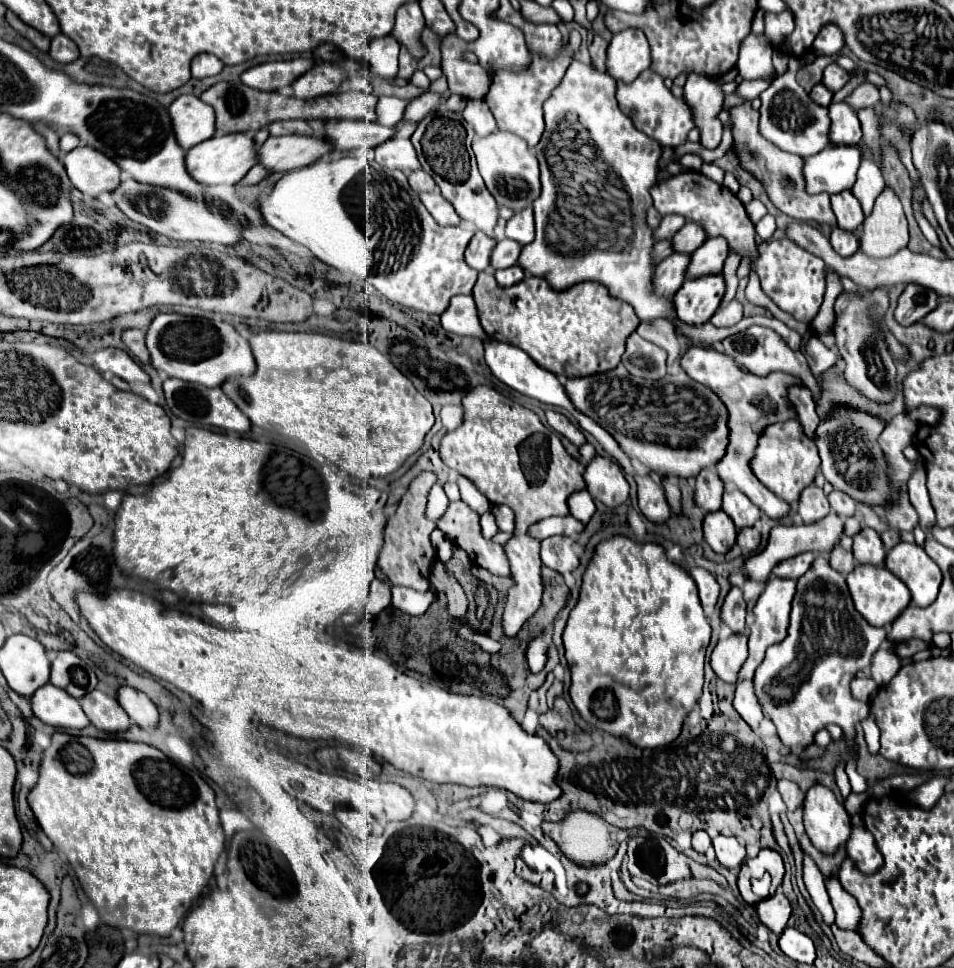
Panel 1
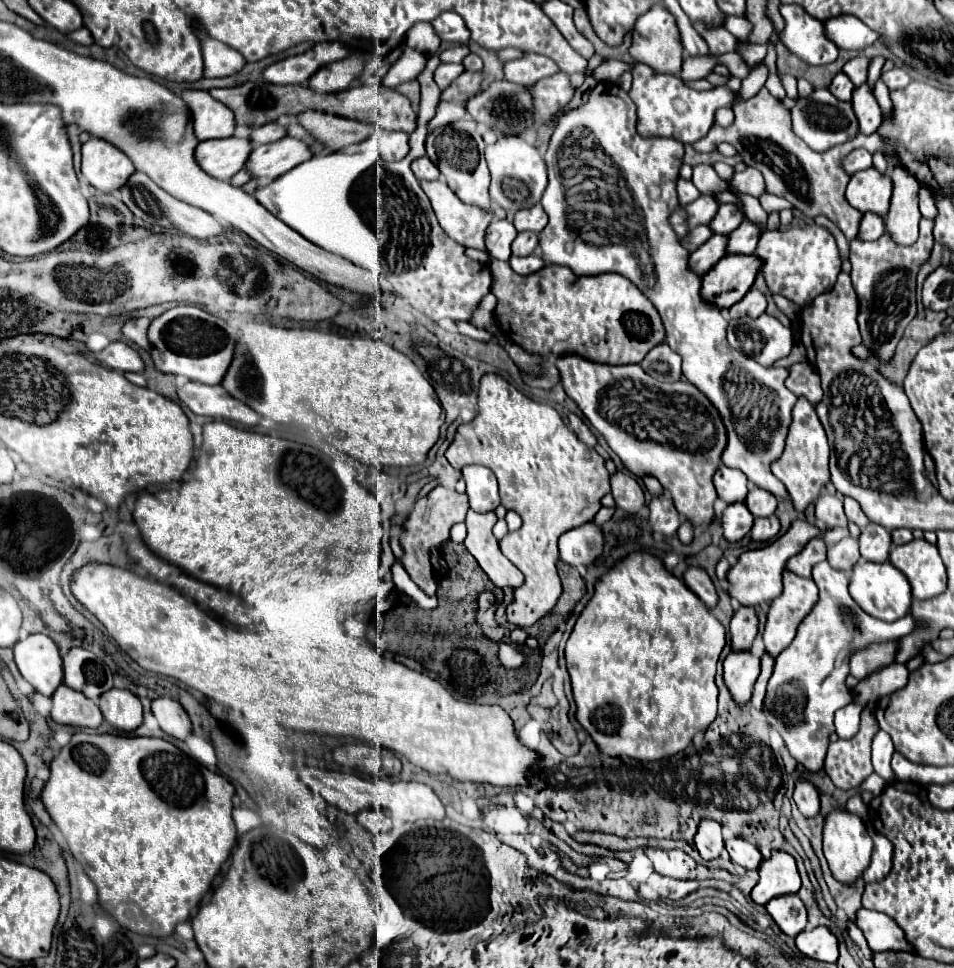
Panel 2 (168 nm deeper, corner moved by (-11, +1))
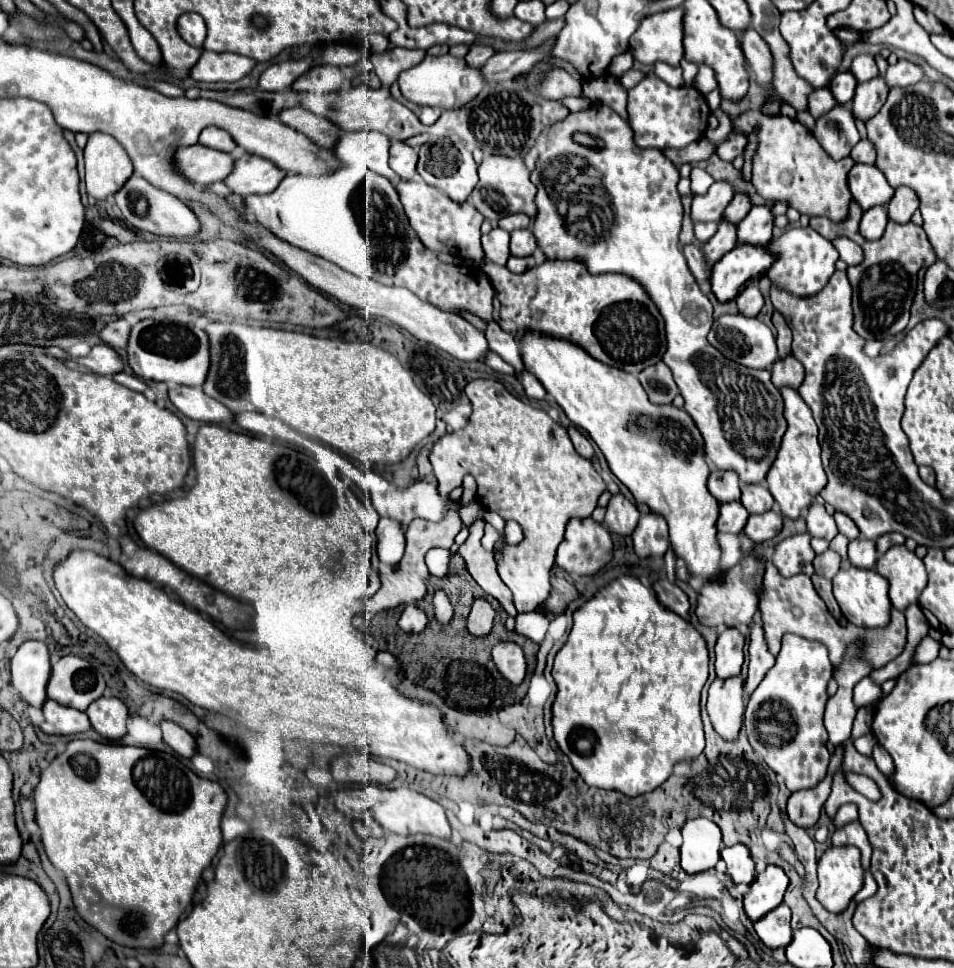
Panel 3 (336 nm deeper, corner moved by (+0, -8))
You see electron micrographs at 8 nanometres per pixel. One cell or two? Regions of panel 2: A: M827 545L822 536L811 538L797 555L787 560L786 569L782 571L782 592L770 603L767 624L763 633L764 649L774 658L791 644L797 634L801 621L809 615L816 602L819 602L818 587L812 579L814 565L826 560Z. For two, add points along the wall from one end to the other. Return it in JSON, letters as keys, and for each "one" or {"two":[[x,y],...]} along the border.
{"A":{"two":[[786,569],[788,568],[800,576],[811,578]]}}

